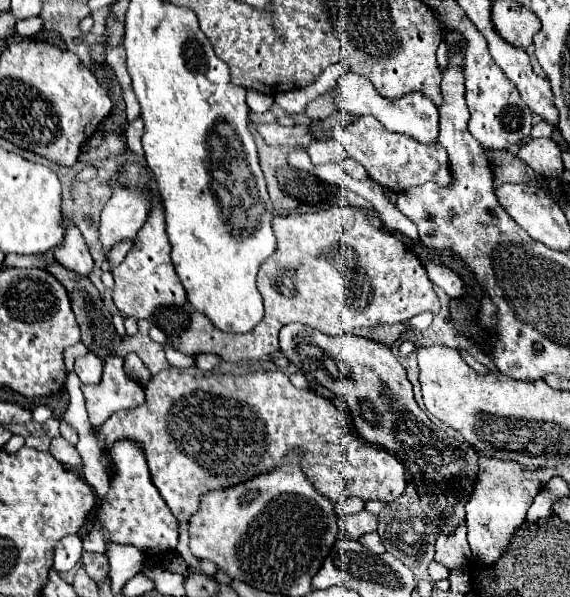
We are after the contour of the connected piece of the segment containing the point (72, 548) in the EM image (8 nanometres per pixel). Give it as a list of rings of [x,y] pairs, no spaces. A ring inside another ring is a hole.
[[[78,535],[62,537],[62,541],[54,549],[54,569],[56,571],[70,571],[82,557],[82,541]]]

